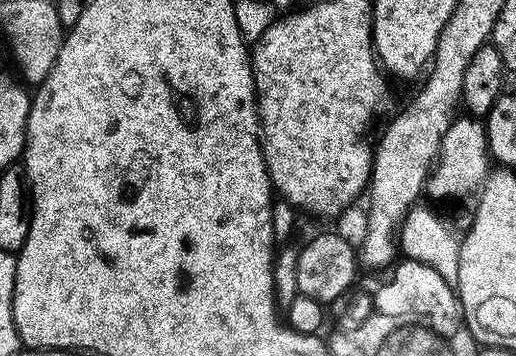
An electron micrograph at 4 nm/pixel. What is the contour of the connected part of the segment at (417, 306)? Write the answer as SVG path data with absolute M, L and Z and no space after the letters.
M406 259L393 272L392 279L379 289L373 311L364 319L367 325L380 321L380 317L404 317L404 321L412 321L412 337L420 337L420 329L428 329L432 337L440 337L440 333L452 333L456 329L456 317L460 321L465 319L459 294L430 266Z

